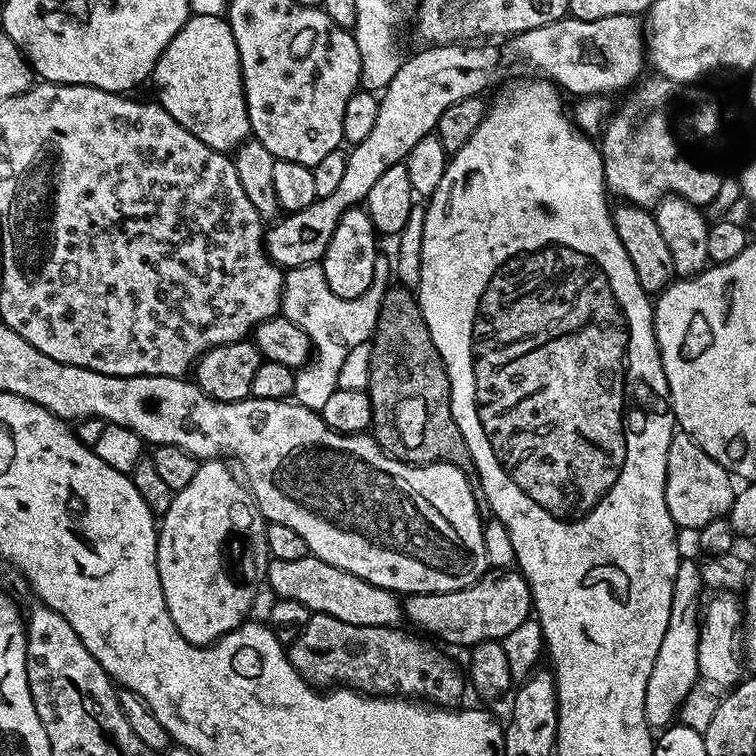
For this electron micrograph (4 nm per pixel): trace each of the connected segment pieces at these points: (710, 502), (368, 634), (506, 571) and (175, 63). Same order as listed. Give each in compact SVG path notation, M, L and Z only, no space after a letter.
M677 431L670 442L668 461L666 462L666 510L670 510L670 518L676 523L677 529L692 528L698 530L712 522L727 517L734 503L734 480L730 473L723 468L702 446L694 442L685 432Z
M321 612L309 615L301 624L304 625L301 626L296 641L292 645L289 643L286 651L288 661L294 666L294 670L298 670L300 677L313 685L355 686L374 696L416 697L436 706L459 705L464 688L466 692L465 673L461 669L459 672L452 665L450 657L443 656L438 649L431 648L420 640L415 640L408 632L399 632L401 630L399 627L354 626L350 622L342 622Z
M515 567L492 568L483 572L470 586L462 590L434 594L405 595L402 616L448 644L471 646L483 640L503 640L506 634L521 626L533 615L532 591L526 578Z
M189 15L182 30L174 34L170 46L162 50L150 80L151 83L156 83L155 99L170 114L170 118L174 118L186 130L190 130L194 138L206 142L206 146L228 154L249 139L252 127L244 98L238 42L234 42L234 34L224 16Z

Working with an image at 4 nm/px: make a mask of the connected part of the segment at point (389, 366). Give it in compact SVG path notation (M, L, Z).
M389 287L388 292L382 298L382 306L378 310L376 333L372 335L370 341L371 348L372 353L368 356L366 391L372 403L370 432L376 443L392 459L401 460L403 464L437 462L453 464L464 471L468 480L475 481L477 475L472 455L458 430L458 422L454 422L448 371L445 370L442 358L434 346L434 338L430 338L430 330L426 326L426 318L420 309L420 301L407 287Z

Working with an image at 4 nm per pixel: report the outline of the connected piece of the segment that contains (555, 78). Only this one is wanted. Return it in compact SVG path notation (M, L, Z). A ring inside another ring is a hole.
M569 14L561 20L546 22L546 26L538 26L535 30L519 32L516 36L509 36L499 42L481 44L484 44L481 48L464 48L468 46L463 43L434 44L421 47L421 52L414 53L409 60L408 57L401 59L398 74L394 74L394 78L390 78L390 86L379 93L380 105L378 118L374 118L374 127L370 129L370 134L366 134L366 138L362 138L362 142L351 145L342 178L334 191L317 198L313 204L306 206L306 210L290 212L273 219L269 223L273 224L263 229L264 252L268 259L273 260L282 270L323 261L338 218L346 210L363 205L368 198L364 188L371 190L374 182L378 182L378 178L382 178L382 174L386 174L390 166L404 163L410 150L414 150L414 146L422 142L422 138L435 133L438 118L442 118L442 114L449 106L454 106L454 102L487 93L487 88L495 89L520 77L550 80L567 95L569 92L572 98L608 96L612 92L623 93L631 89L641 79L640 71L646 68L646 28L641 17L636 14L614 14L593 20L579 20L577 16Z

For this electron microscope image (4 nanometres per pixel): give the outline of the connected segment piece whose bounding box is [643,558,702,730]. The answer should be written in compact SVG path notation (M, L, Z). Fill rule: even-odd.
M681 559L678 574L674 578L674 590L670 602L670 622L666 634L662 634L662 646L658 646L658 658L654 658L654 670L650 670L650 682L646 682L646 706L644 717L648 727L663 730L677 719L684 699L697 687L700 667L698 666L698 638L702 615L702 581L700 564Z

